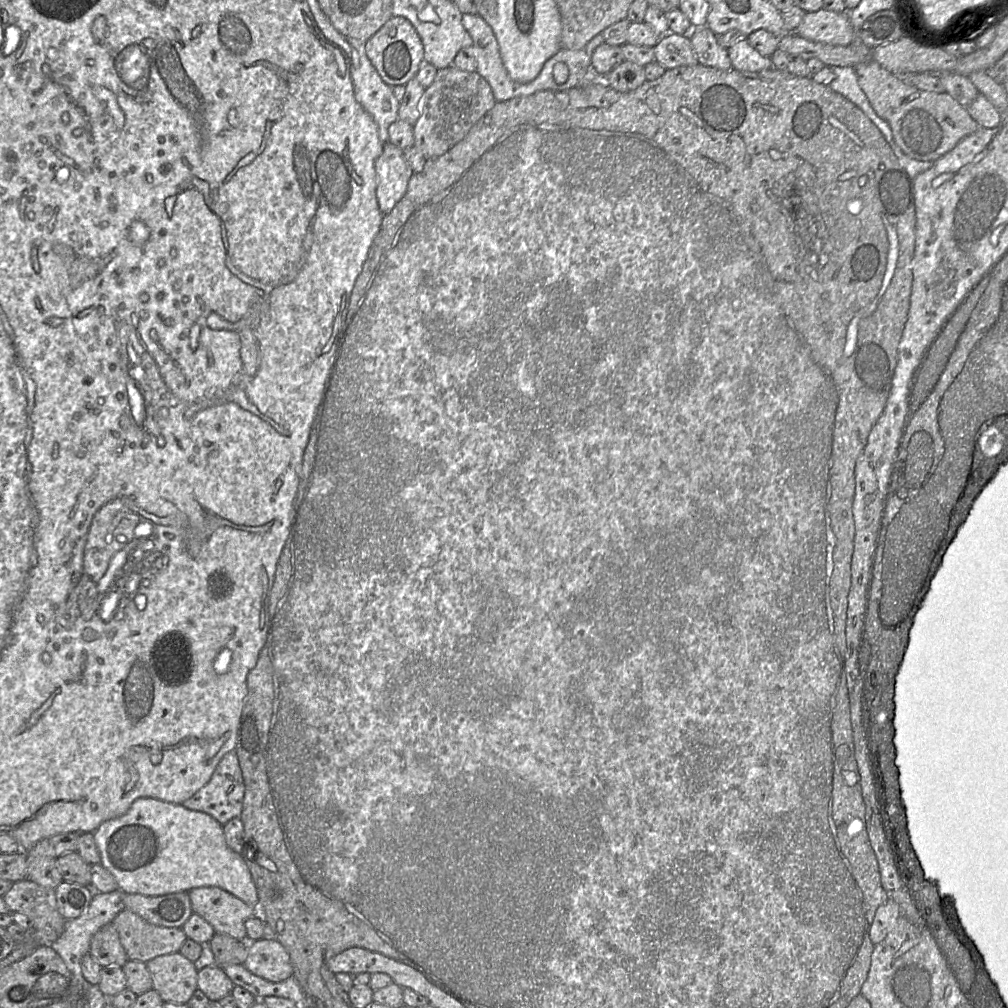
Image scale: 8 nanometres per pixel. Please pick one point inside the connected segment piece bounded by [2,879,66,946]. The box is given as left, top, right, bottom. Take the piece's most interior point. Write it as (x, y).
(37, 902)

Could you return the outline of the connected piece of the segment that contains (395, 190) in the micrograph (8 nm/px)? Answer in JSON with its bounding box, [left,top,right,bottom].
[375,142,413,213]

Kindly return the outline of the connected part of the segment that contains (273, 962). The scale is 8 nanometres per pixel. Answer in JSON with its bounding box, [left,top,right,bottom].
[243,936,293,982]

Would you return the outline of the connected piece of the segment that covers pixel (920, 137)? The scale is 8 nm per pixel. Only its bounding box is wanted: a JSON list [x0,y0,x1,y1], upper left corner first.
[855,61,979,161]

